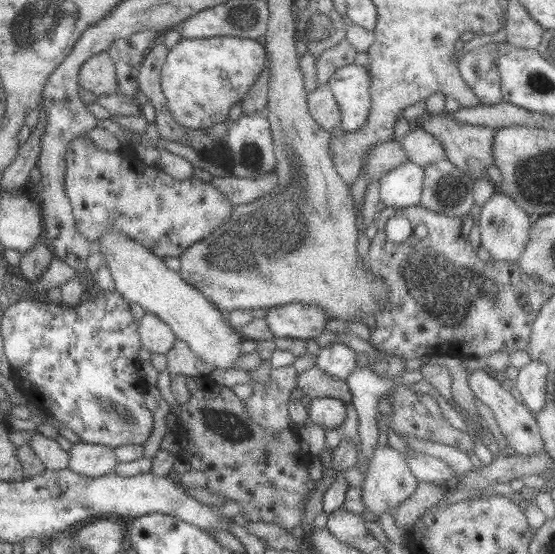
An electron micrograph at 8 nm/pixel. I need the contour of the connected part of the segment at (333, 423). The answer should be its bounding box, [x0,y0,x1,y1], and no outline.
[308,397,347,428]

